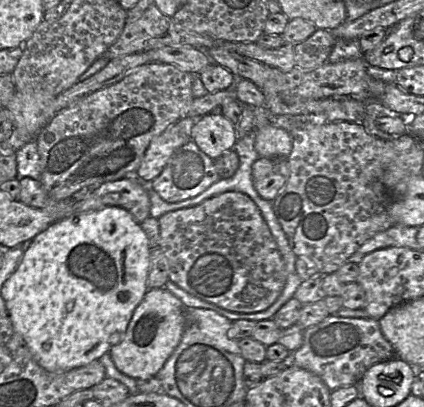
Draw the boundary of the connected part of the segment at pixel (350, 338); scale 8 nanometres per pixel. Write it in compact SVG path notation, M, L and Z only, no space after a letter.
M329 315L322 322L304 329L301 347L292 353L292 364L319 376L329 390L357 385L364 373L373 365L395 358L395 351L382 334L378 320Z

